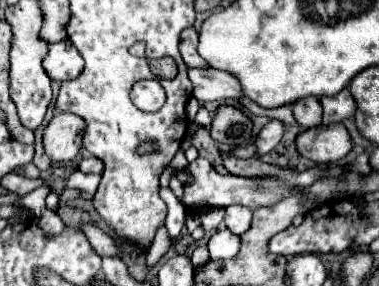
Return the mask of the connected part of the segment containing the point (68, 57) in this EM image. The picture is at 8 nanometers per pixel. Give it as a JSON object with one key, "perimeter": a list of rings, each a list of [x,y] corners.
{"perimeter":[[[69,40],[49,44],[49,52],[43,60],[43,68],[51,80],[63,82],[77,78],[83,70],[83,58],[77,54],[77,48]]]}

